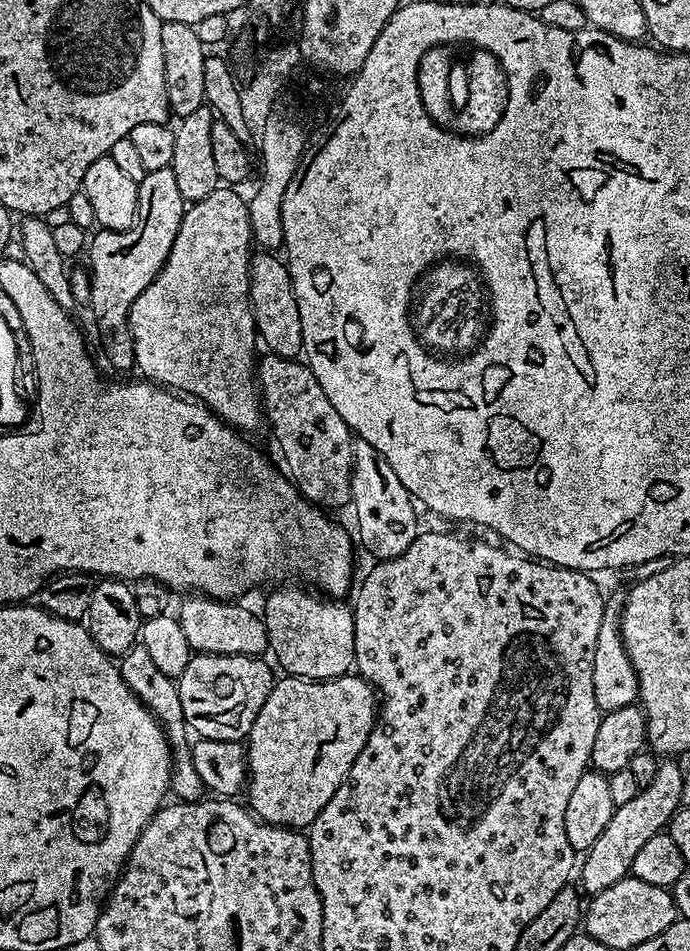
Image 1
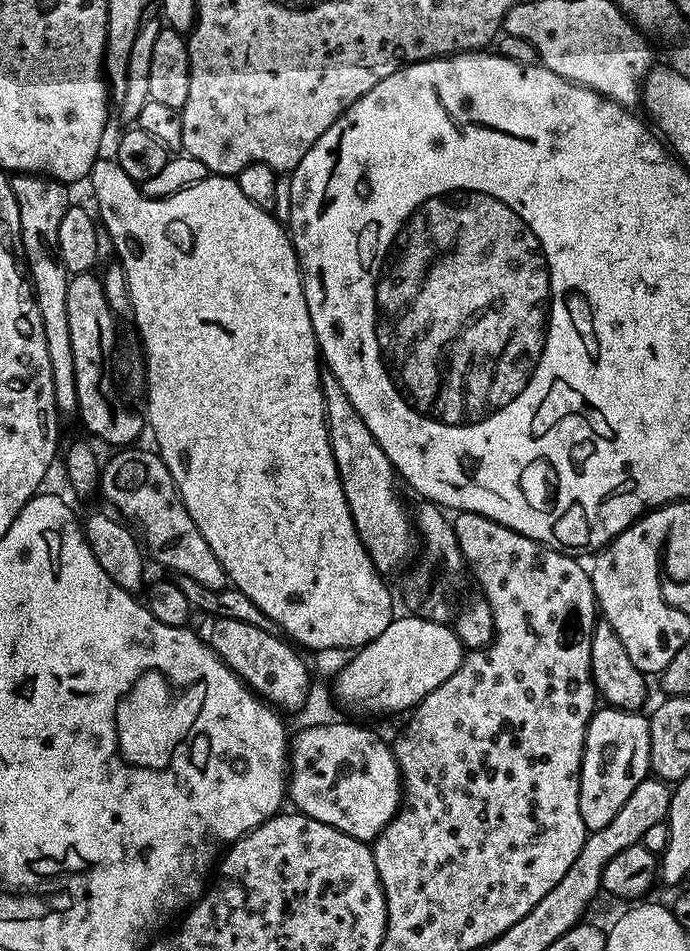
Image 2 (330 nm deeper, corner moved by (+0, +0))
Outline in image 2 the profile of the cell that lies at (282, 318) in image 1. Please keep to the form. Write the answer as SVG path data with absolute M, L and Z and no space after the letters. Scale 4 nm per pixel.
M321 371L320 385L324 391L324 413L334 462L360 541L364 543L364 548L370 554L377 572L399 573L413 559L414 524L410 519L410 508L408 512L399 490L396 489L396 484L398 485L396 467L390 462L390 458L386 458L374 434L366 430L362 414L354 410L354 402L346 398L346 390L342 390L338 378L334 378L334 374L330 371Z

